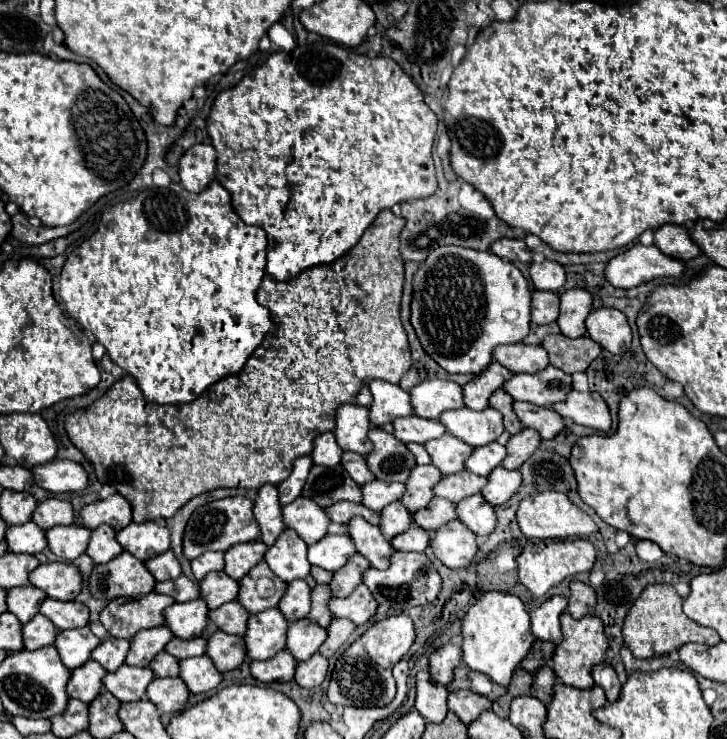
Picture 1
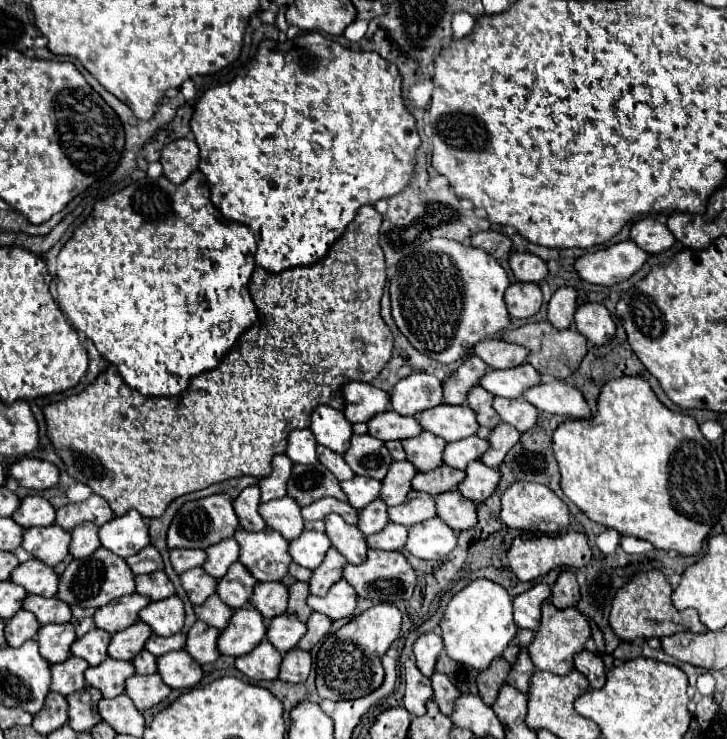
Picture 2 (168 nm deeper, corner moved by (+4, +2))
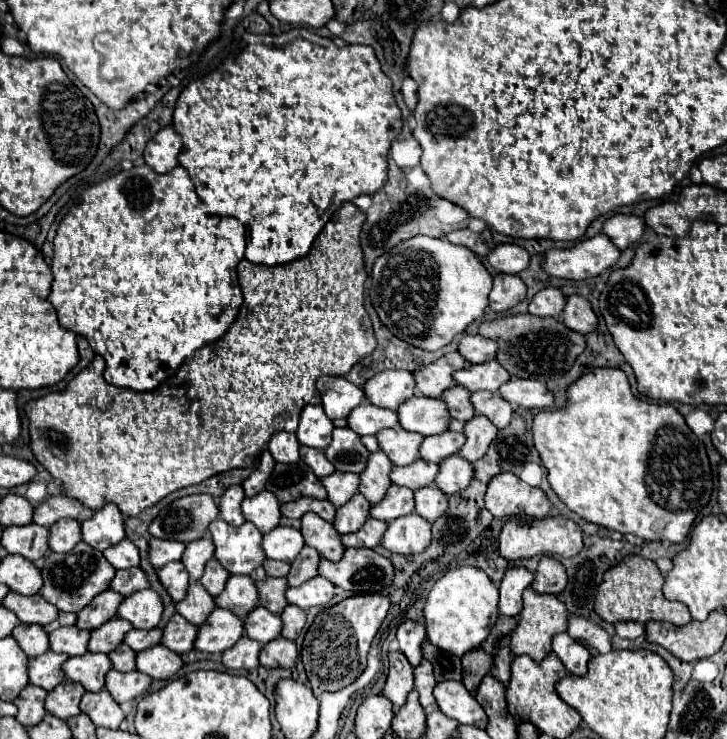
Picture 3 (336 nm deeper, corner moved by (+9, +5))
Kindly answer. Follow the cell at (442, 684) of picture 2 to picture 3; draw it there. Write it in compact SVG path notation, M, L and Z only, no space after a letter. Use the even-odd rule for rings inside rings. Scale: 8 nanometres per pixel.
M422 659L420 665L414 667L414 689L420 695L420 705L424 707L424 711L438 709L438 705L434 703L434 695L432 695L434 683L436 683L436 679L434 679L430 661L428 659Z

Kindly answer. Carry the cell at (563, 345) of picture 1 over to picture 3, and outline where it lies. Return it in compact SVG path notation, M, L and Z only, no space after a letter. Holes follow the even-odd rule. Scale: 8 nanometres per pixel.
M530 313L508 315L494 321L484 321L478 327L482 337L494 339L498 343L496 361L514 377L548 381L558 375L564 375L576 361L576 357L586 349L586 337L570 331L556 317L536 317Z

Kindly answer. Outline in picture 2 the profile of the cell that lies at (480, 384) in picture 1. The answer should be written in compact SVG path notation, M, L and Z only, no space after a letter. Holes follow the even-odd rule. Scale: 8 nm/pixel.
M471 354L447 380L443 380L443 394L447 404L465 404L467 394L487 374L489 366L475 354Z

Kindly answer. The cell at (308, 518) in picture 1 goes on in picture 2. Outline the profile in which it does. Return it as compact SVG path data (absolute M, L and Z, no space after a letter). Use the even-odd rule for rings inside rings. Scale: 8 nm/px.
M281 498L275 502L261 504L261 516L269 528L279 530L283 538L295 540L305 530L305 520L301 516L301 506L295 498Z

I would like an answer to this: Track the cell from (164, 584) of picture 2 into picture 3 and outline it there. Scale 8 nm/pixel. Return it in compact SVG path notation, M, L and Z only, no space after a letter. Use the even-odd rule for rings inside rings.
M130 567L130 569L120 569L114 573L108 589L120 593L120 595L130 595L138 589L148 589L148 579L140 567Z

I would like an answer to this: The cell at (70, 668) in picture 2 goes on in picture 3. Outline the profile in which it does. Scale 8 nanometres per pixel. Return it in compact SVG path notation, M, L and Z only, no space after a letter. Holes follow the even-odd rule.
M46 651L44 655L30 659L30 663L28 663L30 683L38 685L46 691L52 691L58 683L62 683L66 679L66 675L62 671L62 663L66 659L68 659L68 655L54 653L54 651Z

